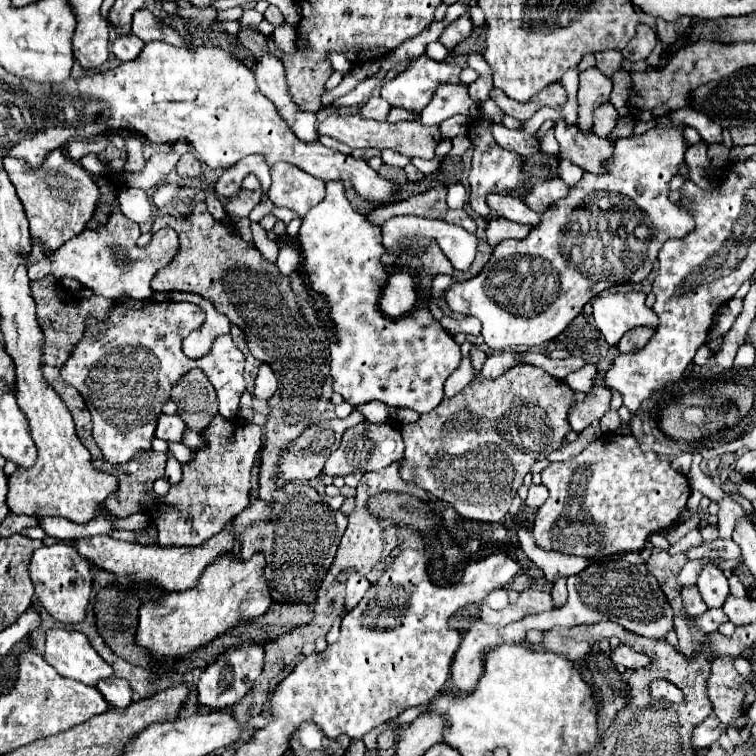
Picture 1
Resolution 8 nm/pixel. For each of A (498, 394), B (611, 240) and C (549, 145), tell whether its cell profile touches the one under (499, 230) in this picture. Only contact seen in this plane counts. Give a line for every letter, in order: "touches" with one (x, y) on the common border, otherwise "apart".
A: apart
B: touches (513, 238)
C: apart

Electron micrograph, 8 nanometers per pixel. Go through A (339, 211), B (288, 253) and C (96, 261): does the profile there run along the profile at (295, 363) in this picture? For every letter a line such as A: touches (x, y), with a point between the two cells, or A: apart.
A: touches (330, 366)
B: touches (280, 271)
C: touches (174, 256)

